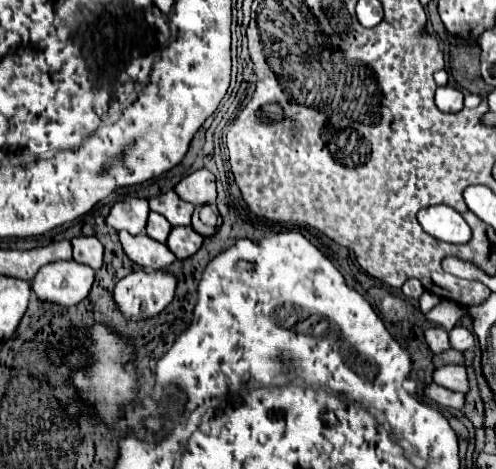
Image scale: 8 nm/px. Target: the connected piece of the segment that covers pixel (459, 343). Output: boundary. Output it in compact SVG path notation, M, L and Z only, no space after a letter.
M455 326L455 328L449 332L449 338L451 338L451 346L457 348L457 350L461 350L461 352L473 348L475 342L477 342L475 336L473 336L473 332L469 332L469 330L463 328L463 326Z

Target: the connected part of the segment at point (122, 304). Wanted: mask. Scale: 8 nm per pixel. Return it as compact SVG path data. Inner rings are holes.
M137 270L117 282L113 302L125 318L133 322L147 320L163 312L163 308L173 300L175 284L175 276L165 270Z

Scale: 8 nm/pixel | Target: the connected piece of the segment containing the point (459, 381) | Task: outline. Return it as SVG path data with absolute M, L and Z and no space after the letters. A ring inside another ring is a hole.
M451 364L441 366L435 370L433 380L435 380L435 384L449 388L453 392L463 392L463 394L469 392L469 380L467 380L465 366L451 366Z

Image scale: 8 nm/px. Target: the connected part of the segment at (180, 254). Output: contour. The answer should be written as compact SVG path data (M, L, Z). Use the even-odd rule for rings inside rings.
M181 226L181 228L173 228L169 238L167 238L167 248L179 258L185 260L189 256L193 256L203 244L203 238L193 232L191 226Z

